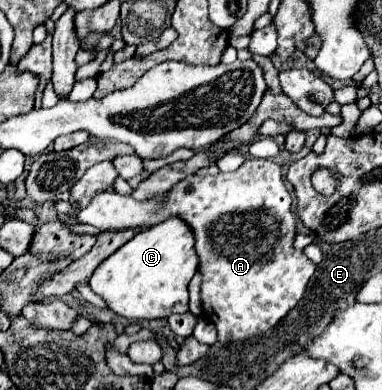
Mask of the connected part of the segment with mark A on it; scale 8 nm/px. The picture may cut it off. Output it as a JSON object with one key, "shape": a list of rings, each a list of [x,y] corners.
{"shape":[[[247,158],[235,172],[219,172],[217,176],[187,176],[169,190],[169,196],[161,204],[137,202],[125,198],[115,190],[97,192],[89,206],[79,212],[79,222],[91,224],[99,230],[123,230],[133,226],[155,226],[169,216],[181,216],[191,226],[197,242],[195,250],[199,254],[199,268],[203,272],[201,282],[201,308],[203,316],[215,324],[219,342],[243,342],[247,338],[259,336],[271,326],[275,326],[303,296],[309,278],[313,276],[315,264],[293,248],[295,238],[295,218],[291,214],[291,196],[283,184],[281,166],[271,160]]]}

